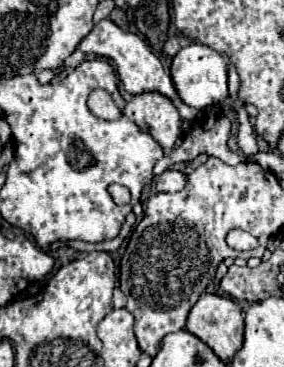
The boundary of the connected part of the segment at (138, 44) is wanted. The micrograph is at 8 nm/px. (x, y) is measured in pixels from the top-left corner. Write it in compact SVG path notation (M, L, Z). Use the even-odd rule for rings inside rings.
M108 18L106 20L100 20L92 28L92 32L80 42L78 48L84 54L96 54L96 56L108 58L116 66L118 76L120 76L126 92L130 92L132 96L134 94L140 94L140 92L160 92L160 94L166 94L168 98L174 98L176 96L172 78L168 78L168 74L162 68L162 62L152 54L152 50L148 48L148 44L138 34L124 32L122 28L118 28Z

